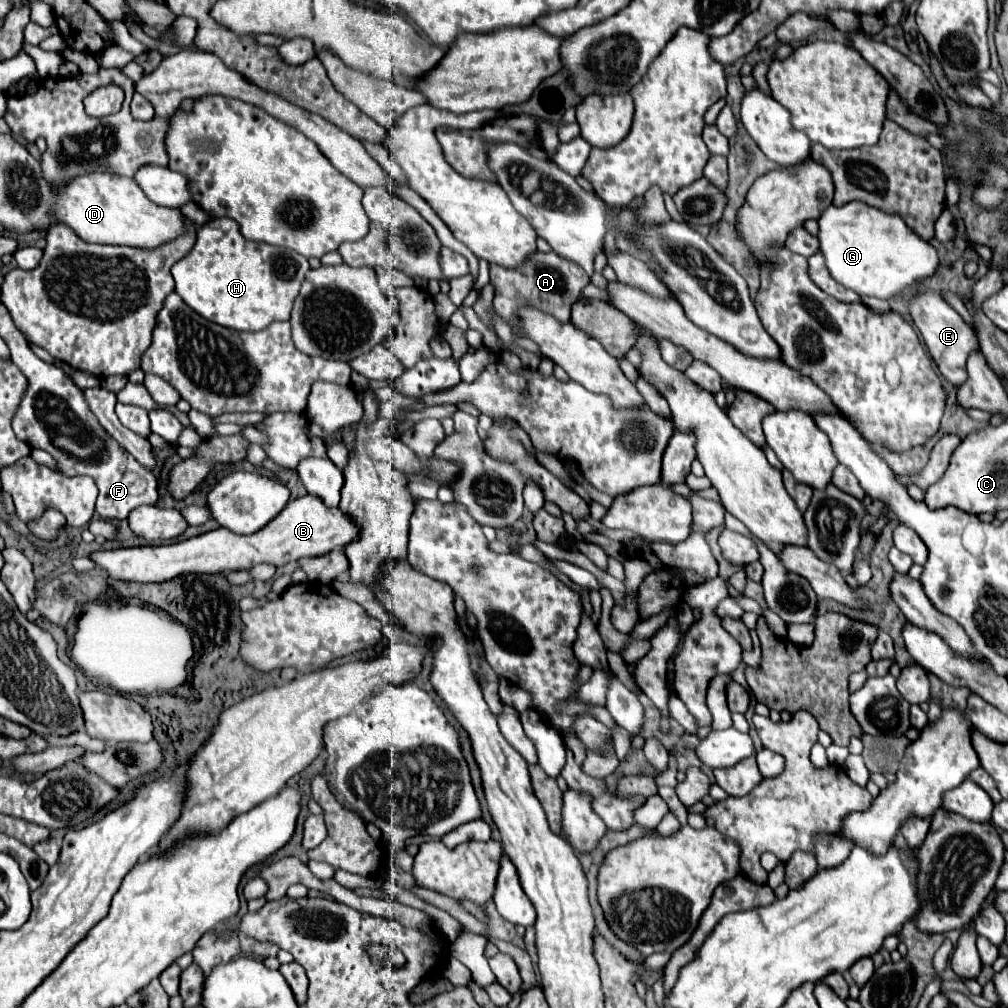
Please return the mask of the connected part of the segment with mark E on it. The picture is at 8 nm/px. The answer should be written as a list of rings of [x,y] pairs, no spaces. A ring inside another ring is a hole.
[[[924,292],[920,296],[916,296],[910,304],[910,316],[916,324],[916,328],[920,330],[924,344],[932,356],[932,360],[936,362],[940,374],[952,382],[954,386],[962,386],[966,382],[966,360],[972,352],[980,350],[980,342],[976,336],[976,330],[966,324],[960,314],[936,292]]]

